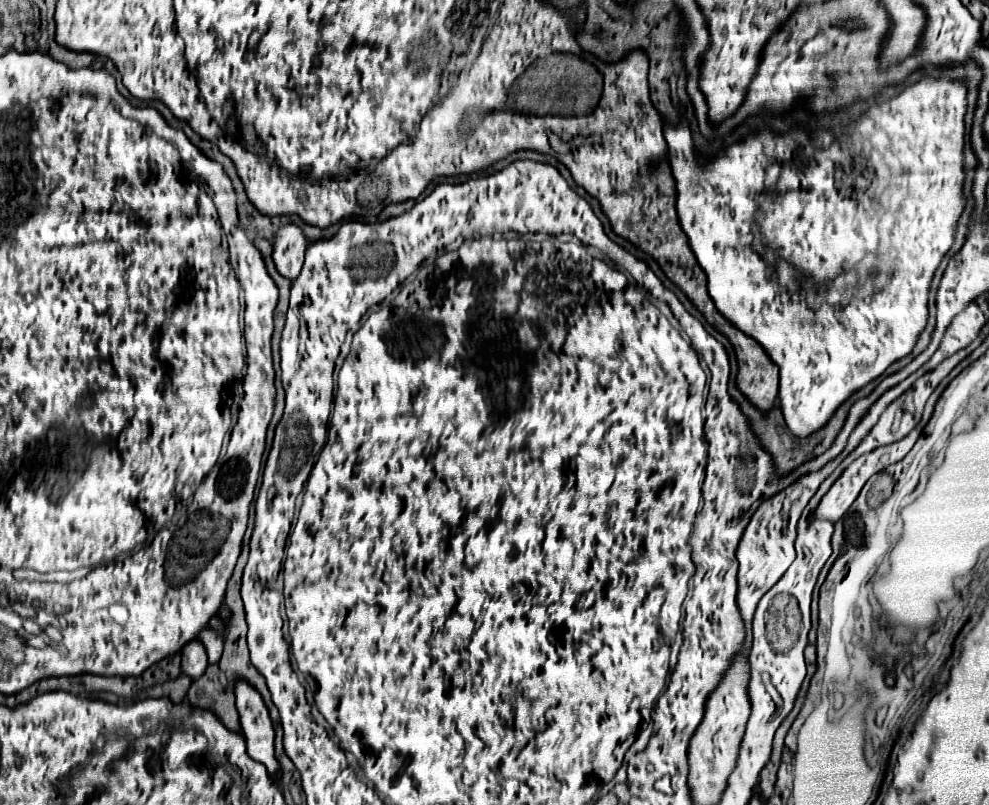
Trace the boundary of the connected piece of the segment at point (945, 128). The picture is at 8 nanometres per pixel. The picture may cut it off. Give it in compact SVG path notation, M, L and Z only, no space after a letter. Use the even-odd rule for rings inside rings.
M927 75L909 85L897 97L879 105L871 105L841 139L835 139L829 147L817 151L809 159L799 159L797 165L783 167L777 185L767 189L771 197L781 197L777 201L767 199L759 206L758 200L765 187L765 167L769 161L773 161L773 155L763 153L763 149L767 149L764 129L726 146L705 161L704 151L699 154L695 152L691 129L685 119L681 119L679 125L663 125L669 153L667 159L671 161L671 173L675 175L679 225L689 237L689 245L707 275L709 297L719 313L727 317L727 321L731 321L731 325L735 325L741 333L755 339L769 359L779 367L779 407L787 427L791 433L795 433L795 437L809 437L809 433L819 431L821 425L827 425L839 405L843 405L855 391L883 375L895 361L911 355L919 335L927 325L927 299L931 281L941 259L953 245L957 223L967 205L963 195L966 94L963 79ZM756 216L763 247L771 247L781 259L791 263L797 271L797 281L813 277L817 283L825 283L827 289L831 289L833 281L843 271L859 269L865 253L879 257L879 248L886 257L897 257L895 275L885 291L875 293L869 300L853 297L853 303L845 307L845 323L841 323L841 309L829 307L827 303L821 305L817 313L811 312L803 303L803 297L779 293L777 277L767 277L763 259L757 257L752 249L751 221L756 221Z

